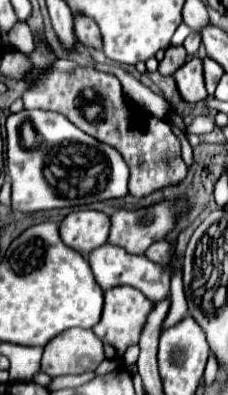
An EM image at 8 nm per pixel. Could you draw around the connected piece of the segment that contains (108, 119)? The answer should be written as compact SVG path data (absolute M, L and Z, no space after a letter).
M50 66L42 70L32 88L22 96L22 102L26 110L58 112L96 140L114 144L130 168L130 196L134 198L144 198L166 186L180 184L186 178L188 168L180 156L180 140L172 132L170 124L156 116L134 112L126 102L118 78L112 74L102 74L94 68L60 72Z

